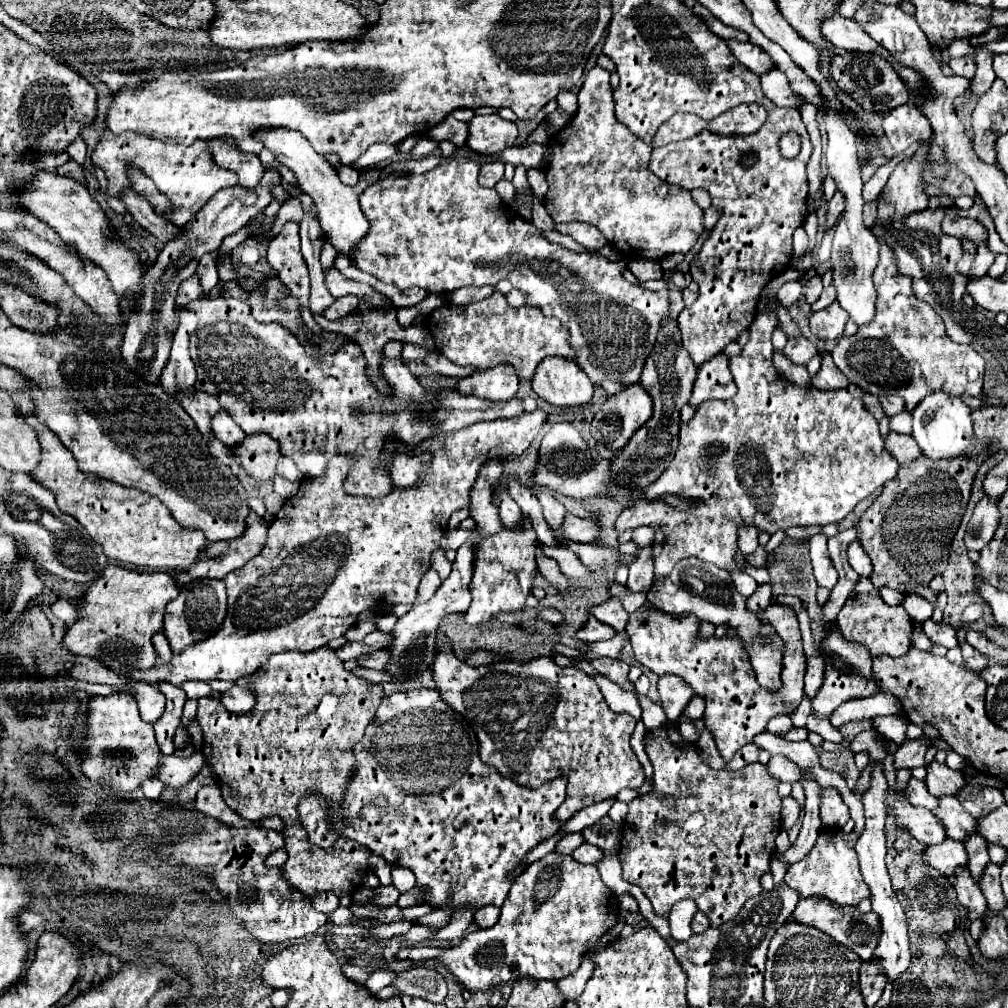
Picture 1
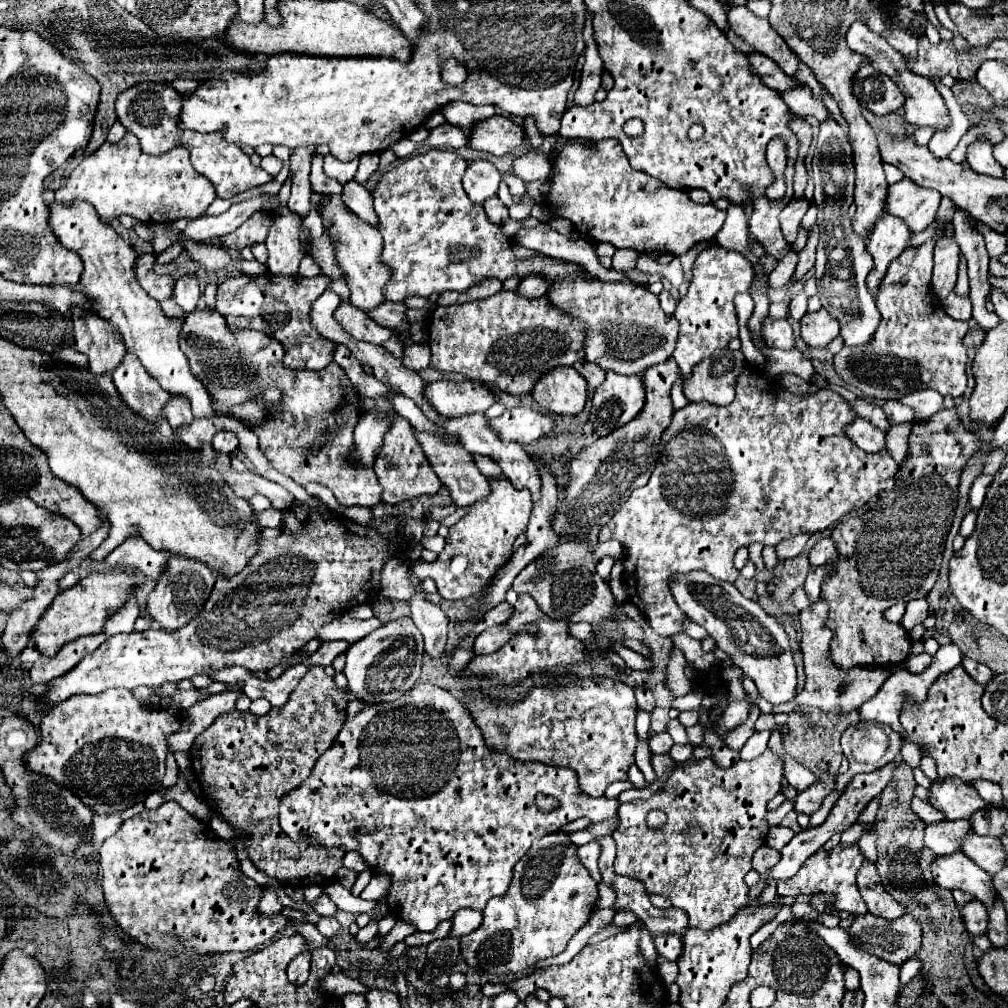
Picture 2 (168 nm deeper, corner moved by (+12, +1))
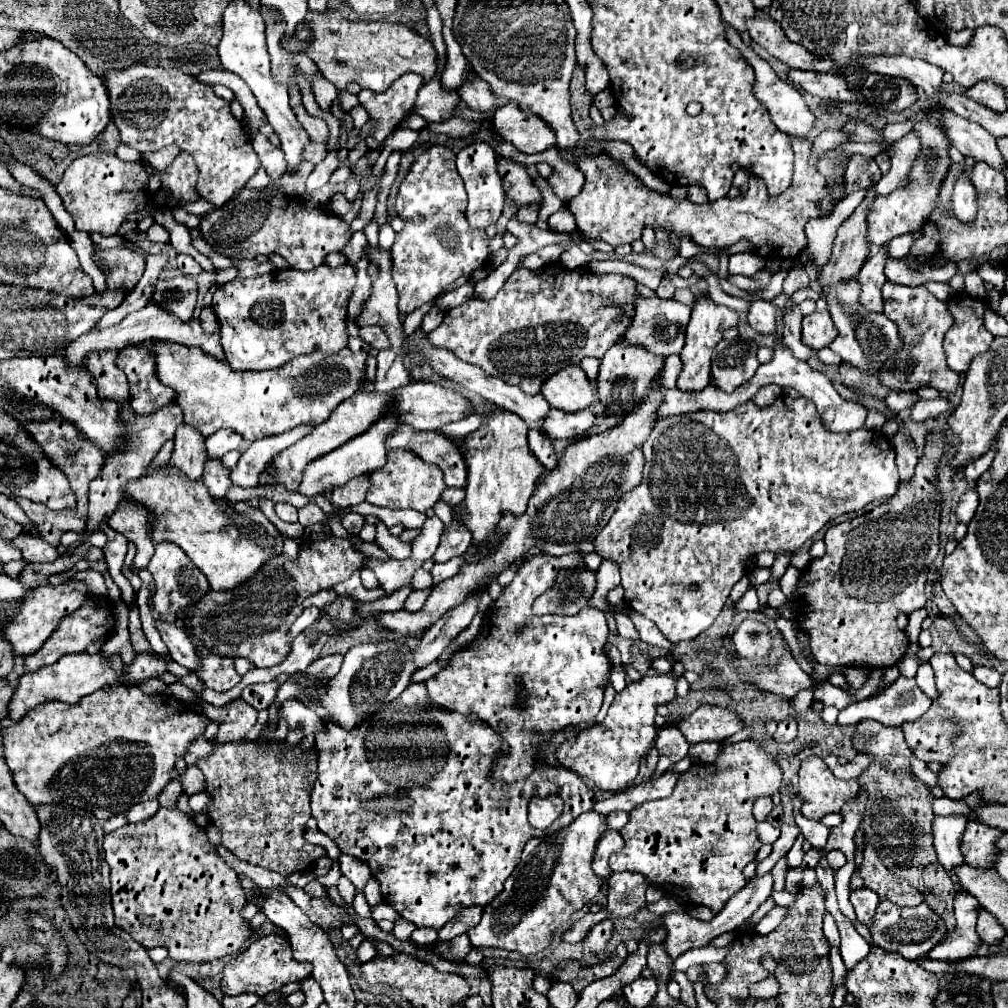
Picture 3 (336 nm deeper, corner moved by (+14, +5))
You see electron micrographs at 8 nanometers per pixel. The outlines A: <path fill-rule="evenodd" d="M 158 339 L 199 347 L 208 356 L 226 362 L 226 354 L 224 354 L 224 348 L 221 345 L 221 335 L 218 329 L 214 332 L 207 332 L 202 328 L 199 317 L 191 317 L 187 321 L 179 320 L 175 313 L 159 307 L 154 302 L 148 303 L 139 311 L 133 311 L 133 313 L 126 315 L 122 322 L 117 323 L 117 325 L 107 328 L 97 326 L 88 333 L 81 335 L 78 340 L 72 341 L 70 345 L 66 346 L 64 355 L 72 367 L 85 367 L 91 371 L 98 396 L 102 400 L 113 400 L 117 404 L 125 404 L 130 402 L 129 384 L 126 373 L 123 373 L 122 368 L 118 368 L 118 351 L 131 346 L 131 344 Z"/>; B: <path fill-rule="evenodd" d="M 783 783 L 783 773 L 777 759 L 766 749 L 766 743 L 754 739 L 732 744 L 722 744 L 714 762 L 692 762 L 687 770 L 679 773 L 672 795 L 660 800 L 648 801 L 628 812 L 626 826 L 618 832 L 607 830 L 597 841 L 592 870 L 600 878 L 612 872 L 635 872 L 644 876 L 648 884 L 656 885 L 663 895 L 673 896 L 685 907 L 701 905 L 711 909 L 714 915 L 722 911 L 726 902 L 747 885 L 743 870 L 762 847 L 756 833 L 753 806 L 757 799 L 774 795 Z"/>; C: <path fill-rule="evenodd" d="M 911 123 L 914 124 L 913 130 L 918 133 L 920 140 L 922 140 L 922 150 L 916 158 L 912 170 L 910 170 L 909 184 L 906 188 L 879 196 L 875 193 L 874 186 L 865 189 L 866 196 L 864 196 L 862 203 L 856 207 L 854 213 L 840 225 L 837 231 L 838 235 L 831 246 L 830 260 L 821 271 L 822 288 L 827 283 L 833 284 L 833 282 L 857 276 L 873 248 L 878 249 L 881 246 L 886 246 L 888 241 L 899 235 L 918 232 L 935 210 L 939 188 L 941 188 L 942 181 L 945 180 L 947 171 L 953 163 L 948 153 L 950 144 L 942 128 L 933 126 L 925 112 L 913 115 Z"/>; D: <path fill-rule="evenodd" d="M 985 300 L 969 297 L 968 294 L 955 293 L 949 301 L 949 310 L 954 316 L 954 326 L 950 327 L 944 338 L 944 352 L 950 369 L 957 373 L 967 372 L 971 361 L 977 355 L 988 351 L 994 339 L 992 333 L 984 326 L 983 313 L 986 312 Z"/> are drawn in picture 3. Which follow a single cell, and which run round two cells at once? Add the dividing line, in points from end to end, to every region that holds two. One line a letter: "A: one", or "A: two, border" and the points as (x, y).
A: two, border (117, 351), (92, 351), (84, 359), (84, 366)
B: two, border (619, 832), (623, 845), (608, 858), (609, 868), (613, 871)
C: two, border (877, 196), (868, 206), (866, 214), (866, 241), (873, 247)
D: one

